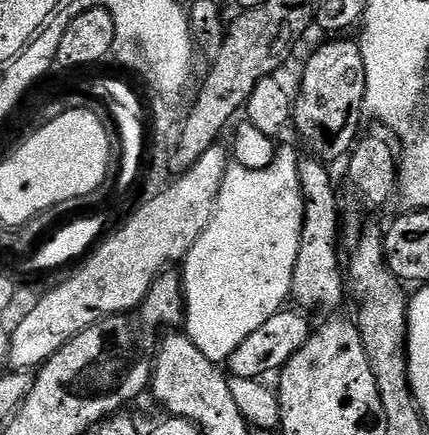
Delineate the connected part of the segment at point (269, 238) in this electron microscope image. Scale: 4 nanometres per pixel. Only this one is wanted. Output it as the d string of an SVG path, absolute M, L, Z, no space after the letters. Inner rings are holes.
M286 145L277 150L273 163L263 170L249 170L237 163L226 170L218 202L208 227L196 239L184 258L180 270L182 290L186 295L184 330L190 336L189 344L198 348L197 356L204 361L229 362L232 351L252 335L252 331L264 327L272 315L282 312L290 297L292 275L296 267L296 255L300 251L300 235L304 207L302 184L298 174L300 153Z

